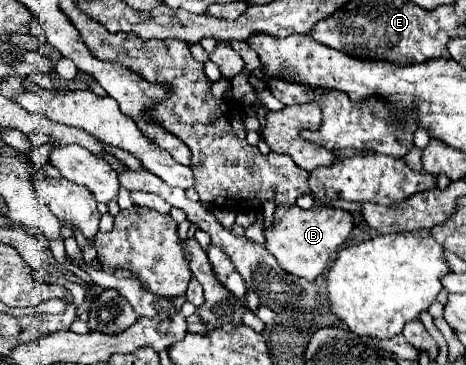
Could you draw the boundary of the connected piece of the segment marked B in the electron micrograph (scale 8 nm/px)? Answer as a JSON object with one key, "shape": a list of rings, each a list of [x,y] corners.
{"shape":[[[279,205],[273,217],[275,219],[271,229],[265,229],[267,251],[275,255],[275,259],[287,273],[293,273],[295,277],[307,281],[315,281],[329,267],[333,255],[337,253],[337,247],[347,241],[355,227],[353,215],[349,211],[327,205],[317,205],[309,211],[297,205]]]}

